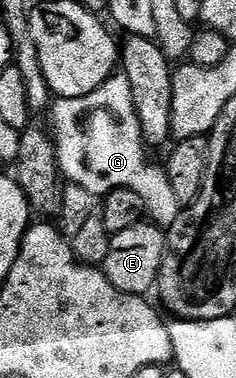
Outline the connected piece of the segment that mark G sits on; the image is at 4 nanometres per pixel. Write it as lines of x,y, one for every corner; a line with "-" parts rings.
118,72
108,79
96,92
88,92
88,96
79,98
55,97
52,102
52,137
58,147
58,168
67,183
84,188
89,194
105,196
114,190
131,190
142,202
143,211
155,226
168,228
177,220
180,203
176,200
176,192
172,192
172,184
168,184
168,176
161,165
150,162
148,147
142,141
142,129
136,116
136,108
132,104
132,88
128,88
125,74

